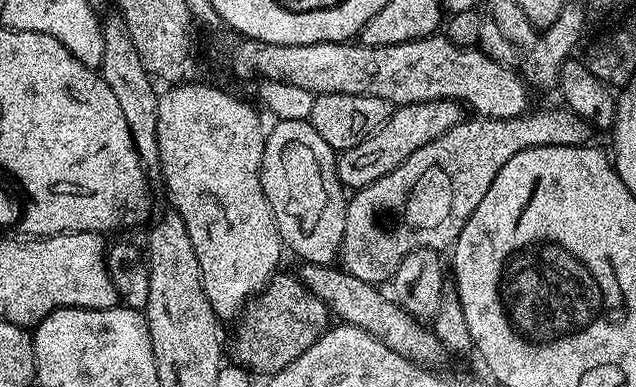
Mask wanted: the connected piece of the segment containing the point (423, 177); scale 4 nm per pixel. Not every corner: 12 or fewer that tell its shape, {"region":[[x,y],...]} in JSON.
{"region":[[560,107],[470,116],[348,200],[338,258],[379,285],[447,251],[522,150],[583,145]]}

